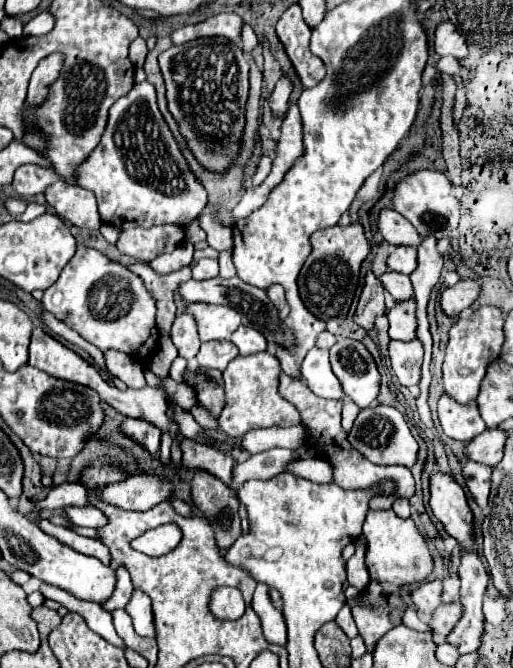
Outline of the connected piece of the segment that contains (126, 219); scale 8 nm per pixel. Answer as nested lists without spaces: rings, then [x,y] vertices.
[[[149,81],[135,85],[109,109],[109,123],[101,143],[75,167],[75,185],[95,193],[101,221],[117,229],[127,225],[153,227],[163,223],[187,225],[207,205],[207,191],[191,171],[159,107]]]

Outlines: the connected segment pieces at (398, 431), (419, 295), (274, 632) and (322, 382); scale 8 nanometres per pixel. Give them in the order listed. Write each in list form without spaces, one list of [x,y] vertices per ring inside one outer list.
[[[377,405],[377,407],[365,407],[359,411],[347,441],[369,461],[377,463],[377,465],[405,465],[411,467],[417,459],[417,451],[419,445],[415,441],[415,437],[411,435],[403,415],[389,405]]]
[[[425,237],[423,243],[417,249],[417,269],[411,273],[411,283],[415,289],[415,301],[417,301],[417,339],[425,347],[425,359],[423,359],[423,371],[421,371],[421,385],[431,381],[431,373],[425,371],[429,369],[431,363],[431,333],[429,333],[429,321],[427,321],[427,301],[429,293],[439,281],[439,273],[443,267],[443,257],[435,249],[437,239],[435,237]]]
[[[261,583],[257,585],[257,589],[253,593],[251,607],[257,613],[257,617],[261,619],[261,629],[263,629],[263,635],[267,637],[267,641],[277,643],[277,645],[285,645],[287,643],[285,621],[283,621],[283,615],[271,605],[267,585],[261,585]]]
[[[313,347],[301,363],[301,379],[317,395],[325,399],[343,399],[343,389],[329,365],[329,353]]]

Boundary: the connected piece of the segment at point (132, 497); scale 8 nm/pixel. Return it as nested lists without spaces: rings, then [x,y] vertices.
[[[133,475],[117,483],[109,483],[97,489],[97,497],[103,503],[115,505],[125,511],[147,511],[153,505],[169,499],[171,485],[159,477]]]

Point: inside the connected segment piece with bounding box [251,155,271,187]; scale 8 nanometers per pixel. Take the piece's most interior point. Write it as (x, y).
(264, 169)

